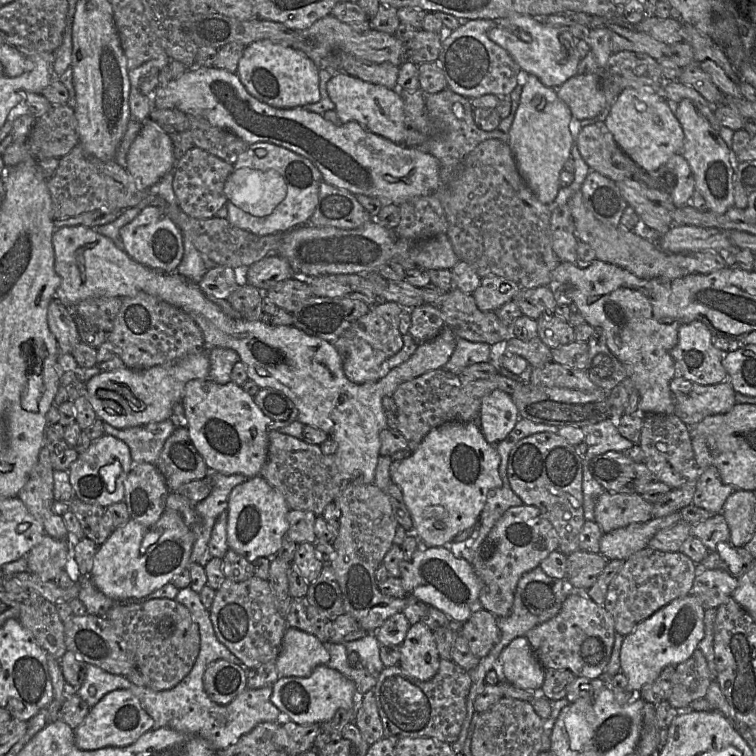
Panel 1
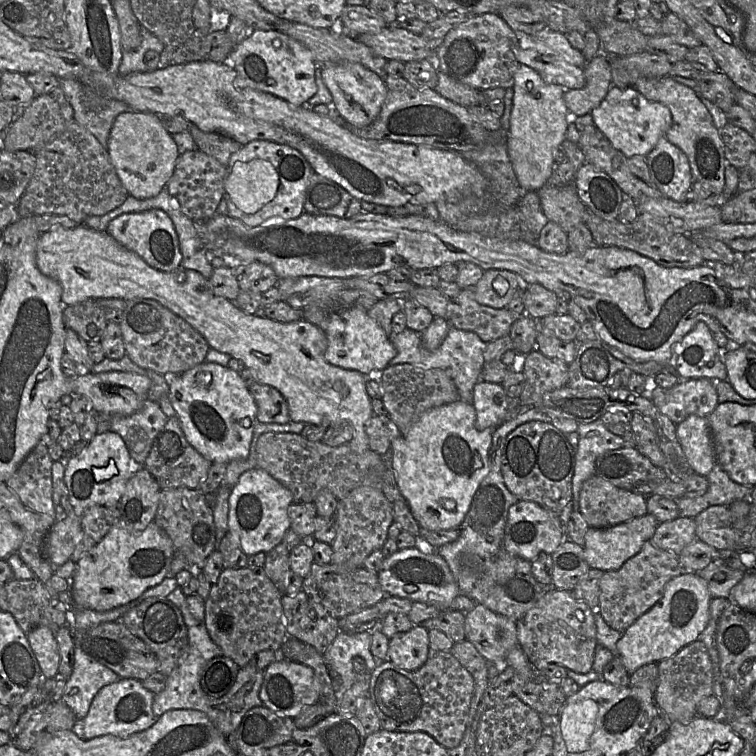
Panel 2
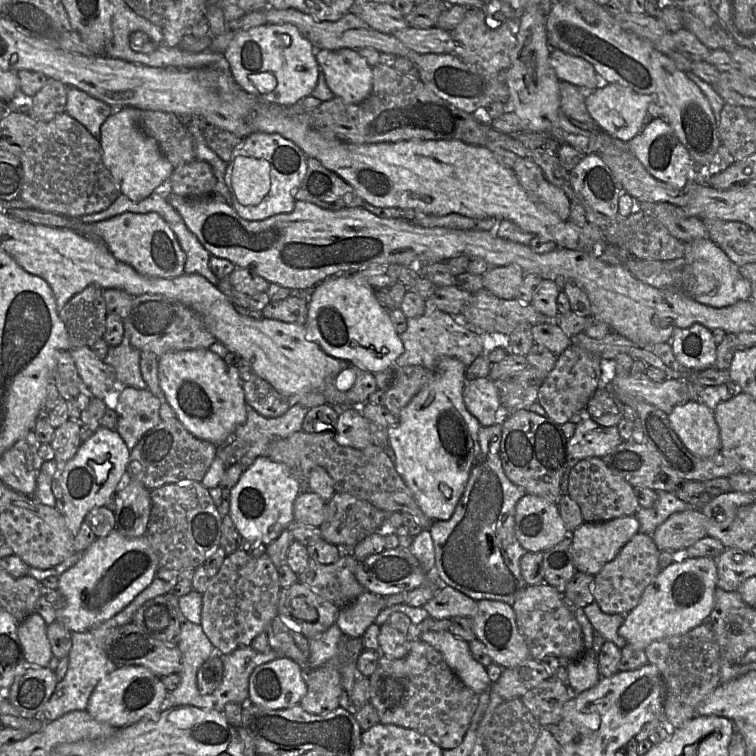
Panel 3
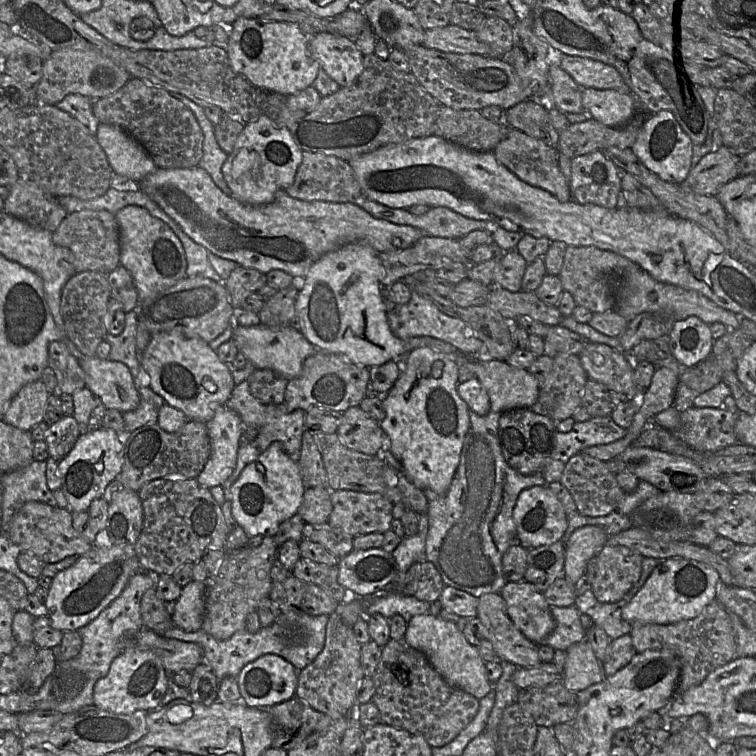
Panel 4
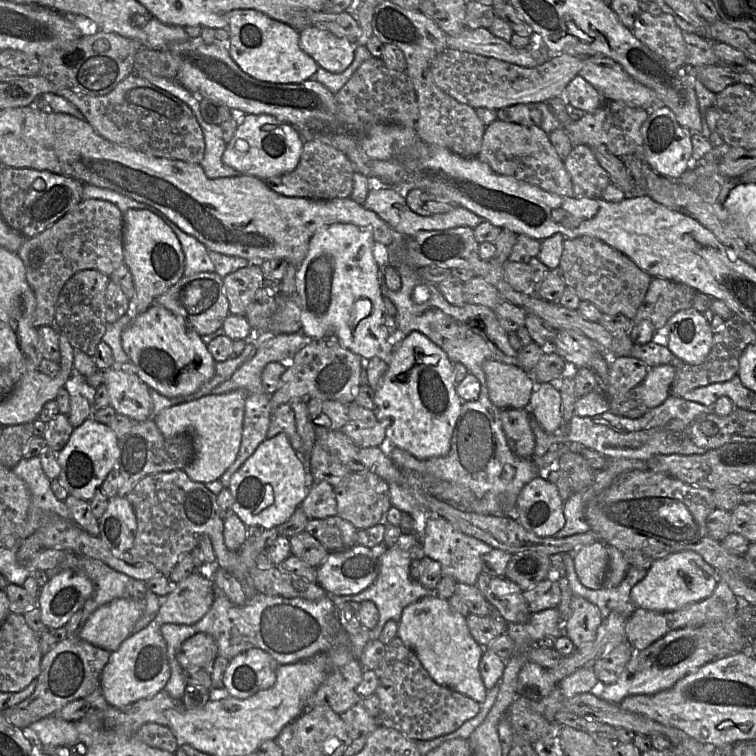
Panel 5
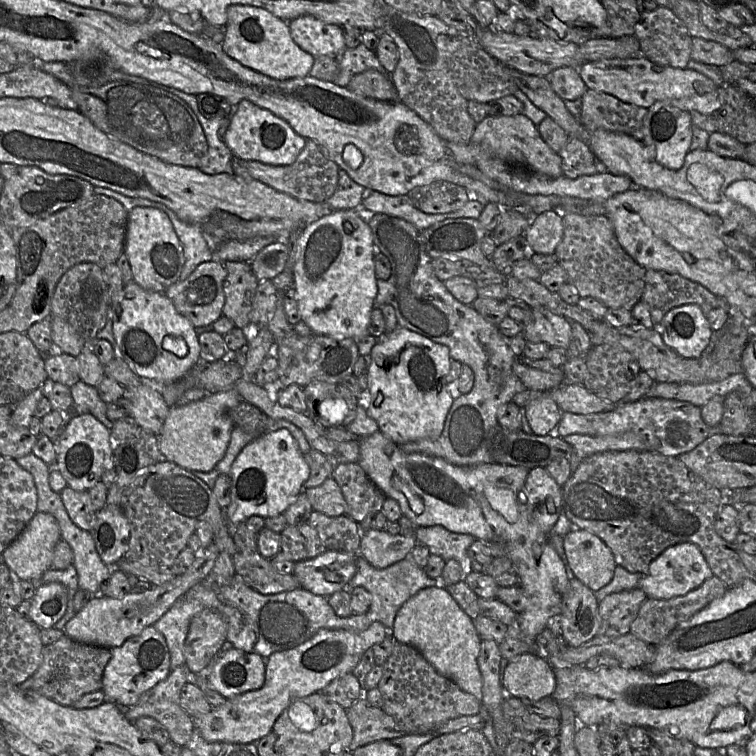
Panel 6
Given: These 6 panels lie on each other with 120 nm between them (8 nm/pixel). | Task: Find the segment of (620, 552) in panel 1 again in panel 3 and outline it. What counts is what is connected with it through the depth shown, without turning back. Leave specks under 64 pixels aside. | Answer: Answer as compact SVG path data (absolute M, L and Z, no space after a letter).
M635 515L605 522L584 522L571 533L571 553L577 571L596 575L639 532Z

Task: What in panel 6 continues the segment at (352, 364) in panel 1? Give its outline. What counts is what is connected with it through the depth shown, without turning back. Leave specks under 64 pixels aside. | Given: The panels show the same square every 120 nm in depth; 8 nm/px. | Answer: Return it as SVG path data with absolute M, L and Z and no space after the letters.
M342 209L302 227L296 234L294 287L299 312L313 334L359 341L370 335L371 312L378 293L375 245L358 209Z

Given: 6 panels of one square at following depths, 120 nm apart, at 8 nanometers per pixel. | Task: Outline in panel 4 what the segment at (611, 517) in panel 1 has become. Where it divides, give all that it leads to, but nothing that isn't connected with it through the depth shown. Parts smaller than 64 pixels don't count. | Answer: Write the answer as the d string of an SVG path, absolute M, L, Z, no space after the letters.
M584 453L576 454L569 459L562 473L561 483L571 493L577 511L590 517L606 516L616 511L626 494L615 475L607 467L606 462Z

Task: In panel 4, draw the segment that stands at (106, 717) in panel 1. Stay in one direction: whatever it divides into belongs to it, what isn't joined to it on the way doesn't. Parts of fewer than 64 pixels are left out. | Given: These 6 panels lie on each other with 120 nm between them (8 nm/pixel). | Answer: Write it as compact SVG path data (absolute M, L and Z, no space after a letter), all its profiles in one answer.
M125 649L115 657L106 676L98 679L93 690L93 705L116 714L159 708L168 685L160 657L150 650Z

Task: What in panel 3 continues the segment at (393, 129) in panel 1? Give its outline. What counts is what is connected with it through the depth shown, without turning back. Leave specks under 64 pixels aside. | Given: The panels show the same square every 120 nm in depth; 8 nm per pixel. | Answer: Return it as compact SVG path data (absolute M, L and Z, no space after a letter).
M316 49L315 59L334 96L345 103L356 104L370 95L373 85L372 67L358 50Z

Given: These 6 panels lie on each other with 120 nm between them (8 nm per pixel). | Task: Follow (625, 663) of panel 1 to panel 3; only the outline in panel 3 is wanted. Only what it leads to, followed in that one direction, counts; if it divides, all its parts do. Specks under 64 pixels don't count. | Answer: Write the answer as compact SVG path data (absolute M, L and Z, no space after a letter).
M683 558L662 569L618 630L628 644L643 649L656 640L683 635L708 620L715 604L718 571L714 558Z

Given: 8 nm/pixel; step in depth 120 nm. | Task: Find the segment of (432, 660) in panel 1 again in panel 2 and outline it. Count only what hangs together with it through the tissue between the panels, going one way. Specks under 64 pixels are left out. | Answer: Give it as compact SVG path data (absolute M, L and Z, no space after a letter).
M414 625L407 632L396 633L389 639L387 660L407 671L421 668L430 650L428 632L422 625Z

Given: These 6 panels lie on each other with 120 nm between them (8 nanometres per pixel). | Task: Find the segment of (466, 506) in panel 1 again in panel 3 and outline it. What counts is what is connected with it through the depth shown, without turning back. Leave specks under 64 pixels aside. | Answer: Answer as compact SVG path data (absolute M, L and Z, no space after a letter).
M441 357L431 379L401 411L398 422L388 429L389 444L395 454L395 469L413 493L422 512L431 520L449 520L464 492L479 452L479 421L468 411L463 390L466 366L457 358Z

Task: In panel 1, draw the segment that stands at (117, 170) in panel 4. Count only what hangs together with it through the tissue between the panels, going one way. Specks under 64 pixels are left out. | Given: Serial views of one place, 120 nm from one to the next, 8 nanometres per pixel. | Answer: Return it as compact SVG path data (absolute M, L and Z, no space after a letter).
M146 120L133 140L126 157L126 170L143 188L150 189L169 171L177 160L171 137L155 121Z

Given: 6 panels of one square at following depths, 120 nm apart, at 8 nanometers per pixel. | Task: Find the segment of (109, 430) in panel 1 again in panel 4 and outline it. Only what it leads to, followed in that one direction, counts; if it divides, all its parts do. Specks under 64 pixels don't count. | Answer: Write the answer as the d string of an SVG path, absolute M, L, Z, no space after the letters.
M150 387L138 388L140 403L131 411L123 412L126 432L132 432L146 424L155 424L158 412L166 401Z

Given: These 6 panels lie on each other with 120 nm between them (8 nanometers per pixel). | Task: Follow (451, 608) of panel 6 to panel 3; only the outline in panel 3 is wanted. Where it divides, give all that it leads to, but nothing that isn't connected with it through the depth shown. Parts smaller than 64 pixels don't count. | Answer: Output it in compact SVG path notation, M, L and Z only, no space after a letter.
M426 631L420 640L440 652L453 673L473 692L481 694L490 690L492 681L486 667L473 658L466 641L449 631Z

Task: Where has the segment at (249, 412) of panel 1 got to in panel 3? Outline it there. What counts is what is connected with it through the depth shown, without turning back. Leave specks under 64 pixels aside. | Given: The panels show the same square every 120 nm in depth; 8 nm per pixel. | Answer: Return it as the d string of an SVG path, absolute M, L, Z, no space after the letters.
M208 349L168 352L158 358L158 378L165 401L176 413L183 426L195 437L217 446L232 438L235 429L245 423L247 409L243 381L237 367L228 365Z

